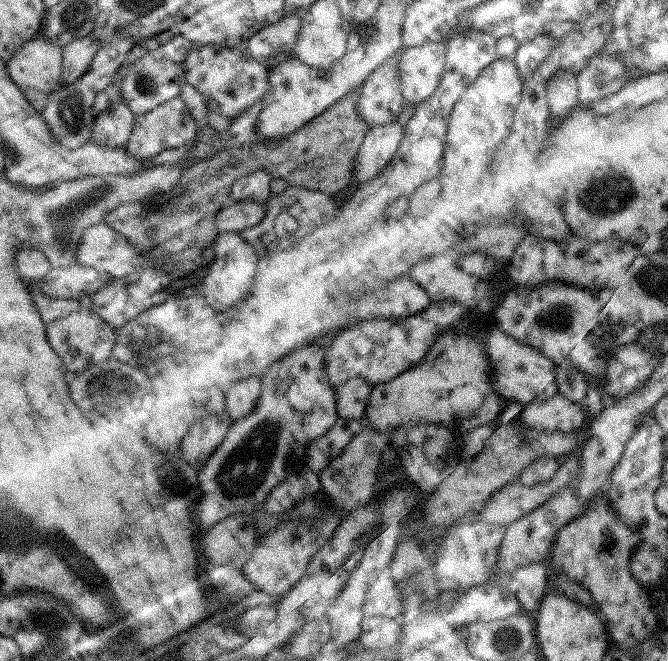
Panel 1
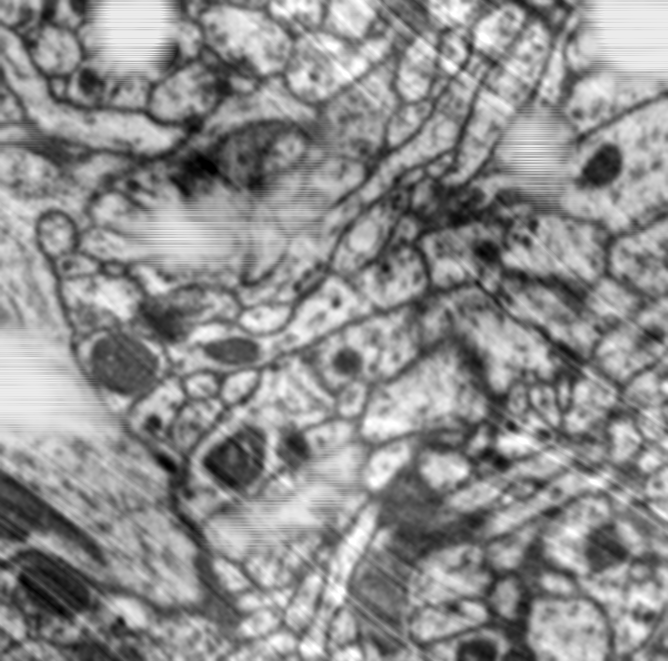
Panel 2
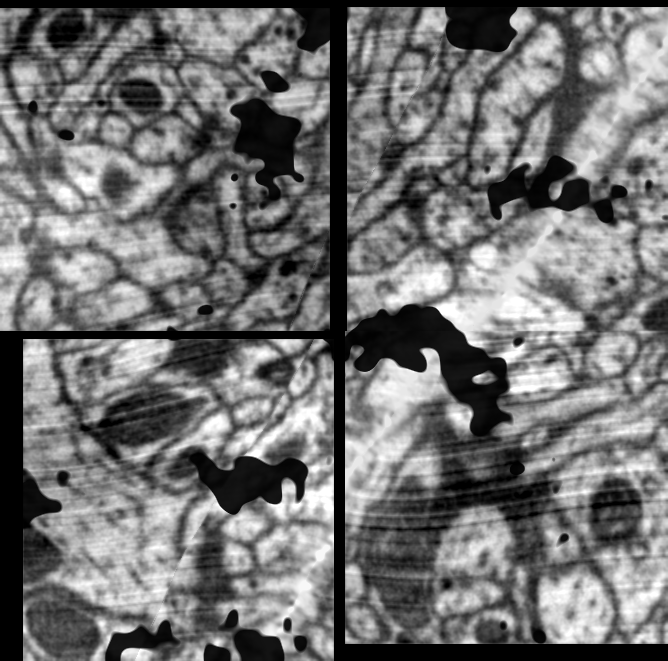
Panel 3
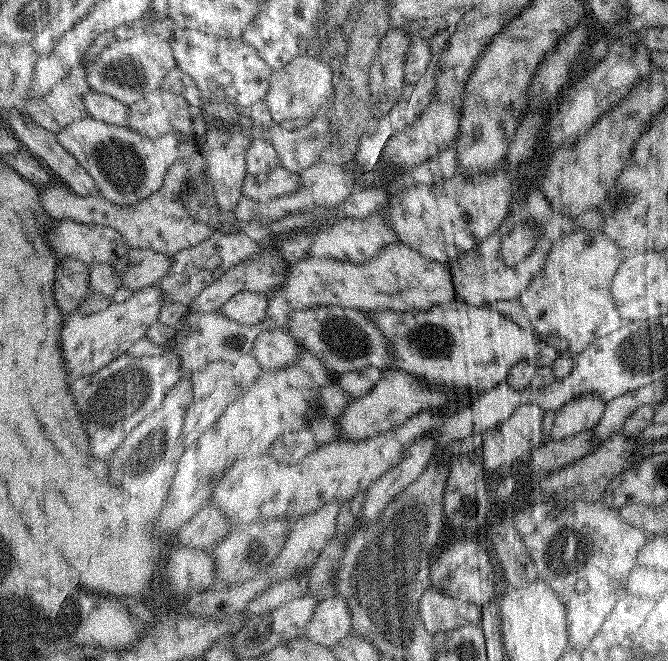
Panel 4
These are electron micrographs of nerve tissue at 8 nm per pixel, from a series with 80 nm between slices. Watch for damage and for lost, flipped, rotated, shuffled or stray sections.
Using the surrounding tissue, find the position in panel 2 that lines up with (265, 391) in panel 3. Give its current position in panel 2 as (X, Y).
(216, 365)

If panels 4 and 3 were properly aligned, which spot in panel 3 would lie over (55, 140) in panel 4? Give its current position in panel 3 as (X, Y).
(60, 160)

